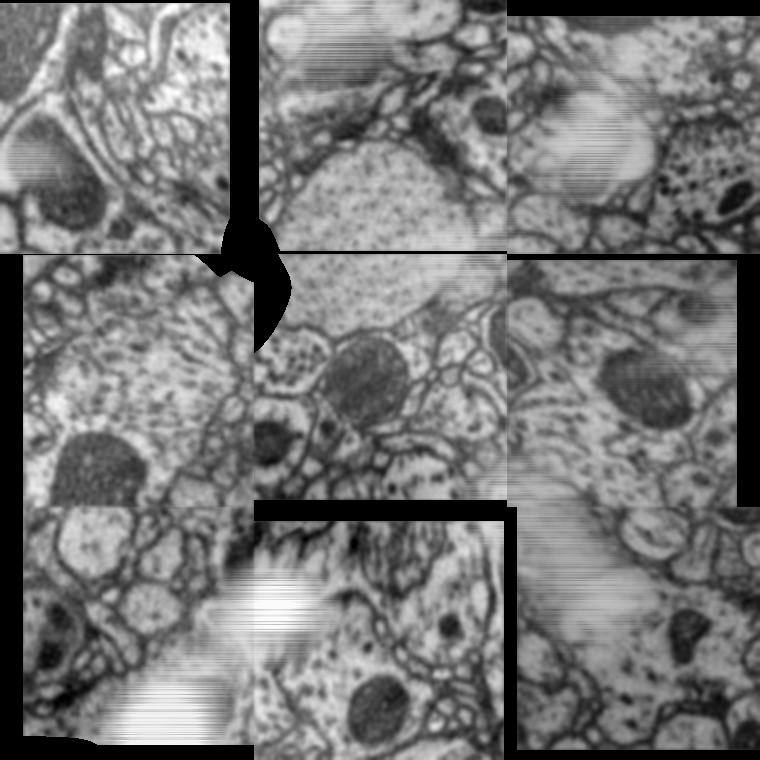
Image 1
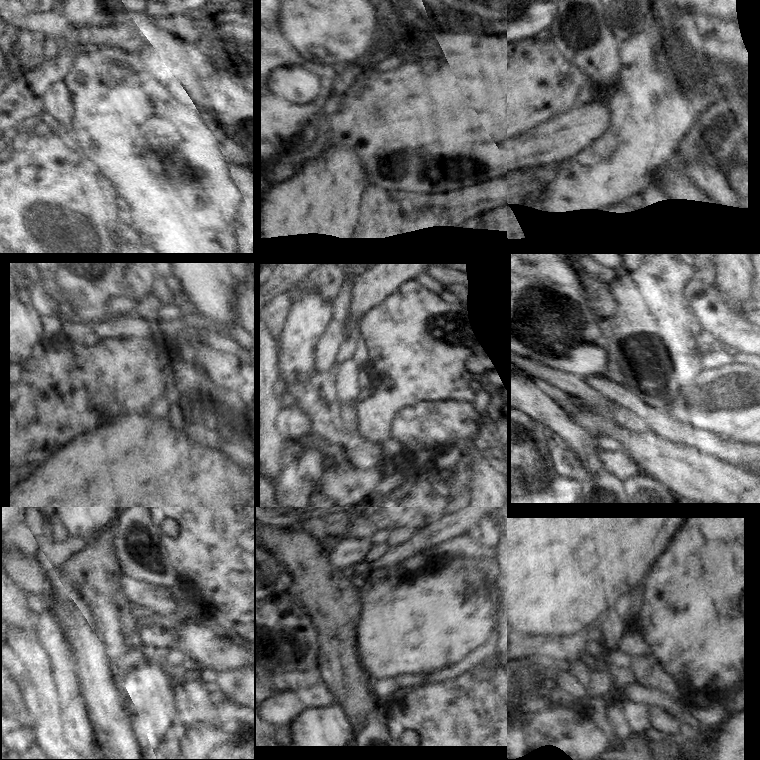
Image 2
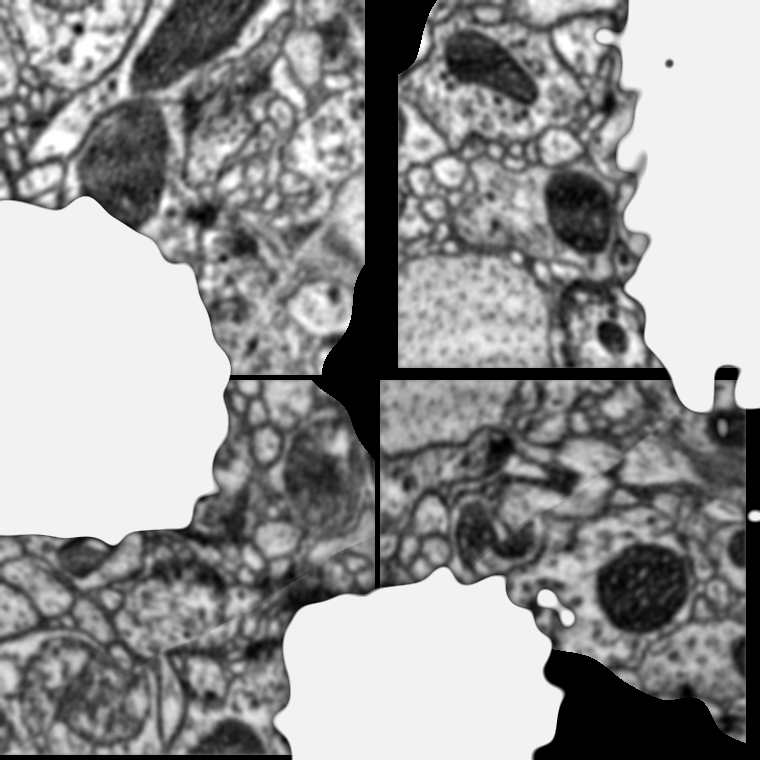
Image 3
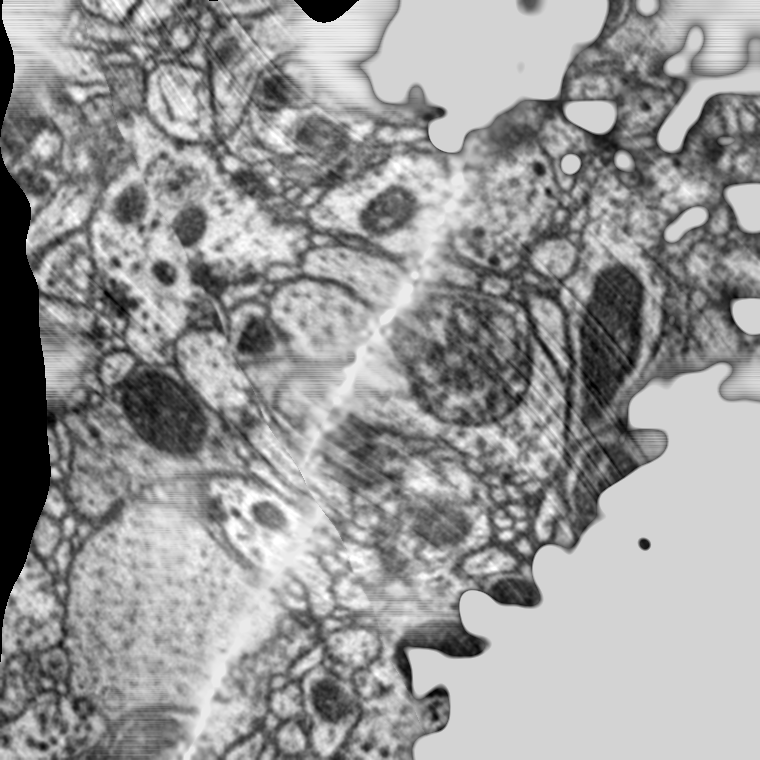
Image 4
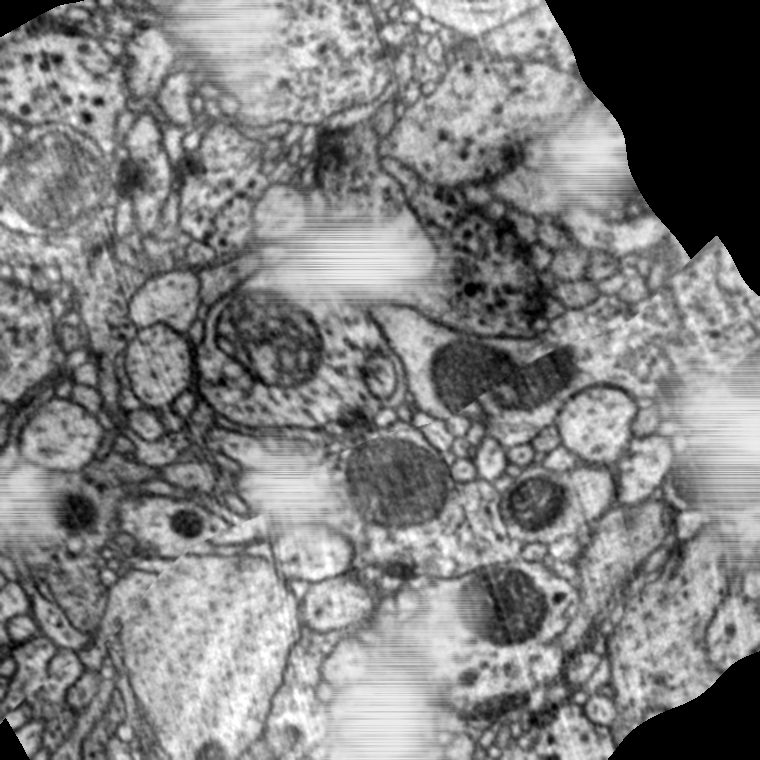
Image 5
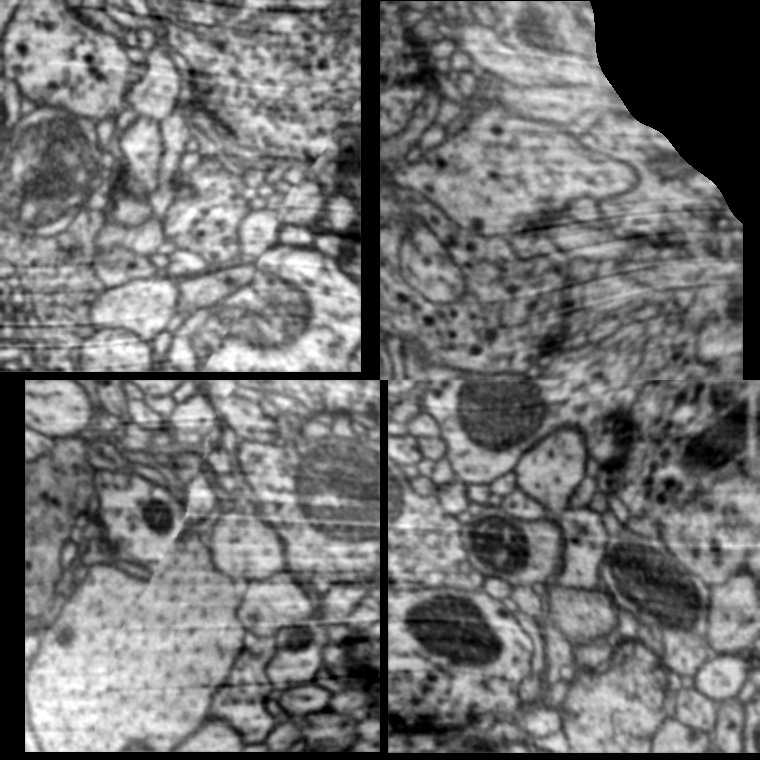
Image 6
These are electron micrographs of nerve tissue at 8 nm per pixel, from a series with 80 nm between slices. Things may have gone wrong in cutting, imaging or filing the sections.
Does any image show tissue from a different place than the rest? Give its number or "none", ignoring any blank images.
2

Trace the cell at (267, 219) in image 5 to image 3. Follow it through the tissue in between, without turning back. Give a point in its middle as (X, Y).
(205, 680)

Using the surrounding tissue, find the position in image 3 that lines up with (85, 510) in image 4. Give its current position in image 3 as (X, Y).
(453, 235)

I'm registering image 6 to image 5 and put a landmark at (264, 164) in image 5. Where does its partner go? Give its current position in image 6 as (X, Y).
(254, 189)

